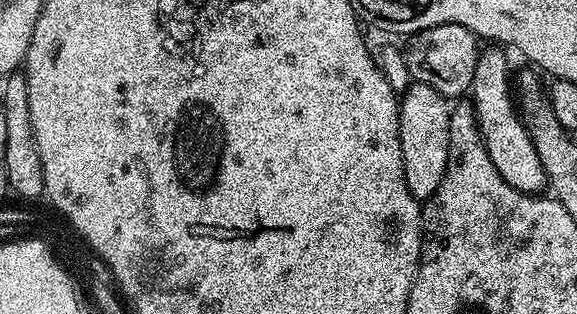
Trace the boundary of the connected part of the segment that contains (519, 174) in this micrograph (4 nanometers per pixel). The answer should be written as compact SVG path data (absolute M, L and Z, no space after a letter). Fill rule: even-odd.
M488 44L481 49L478 64L474 64L474 80L470 91L470 105L476 111L476 123L498 176L523 194L540 194L548 177L538 160L538 152L530 140L528 130L518 113L517 105L508 88L508 58L499 45ZM472 98L472 99L471 99ZM543 188L543 189L542 189Z

